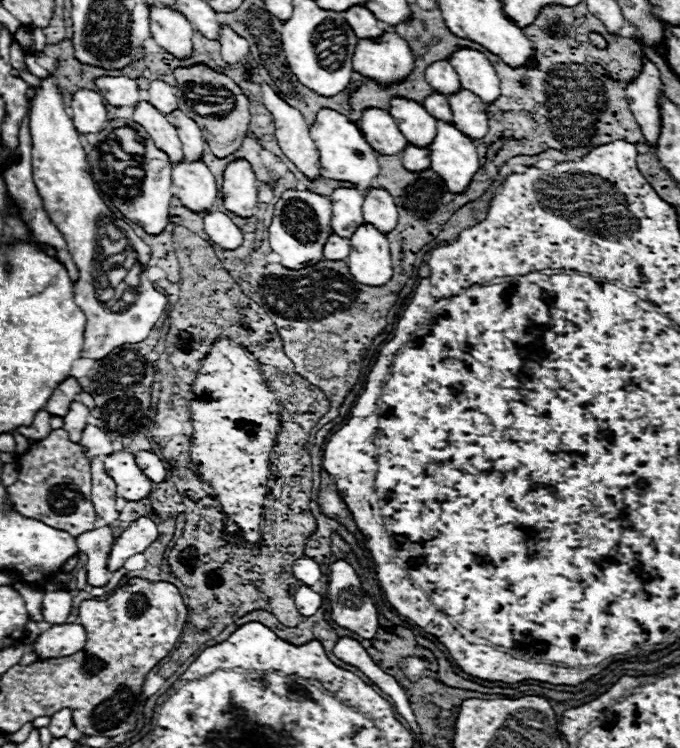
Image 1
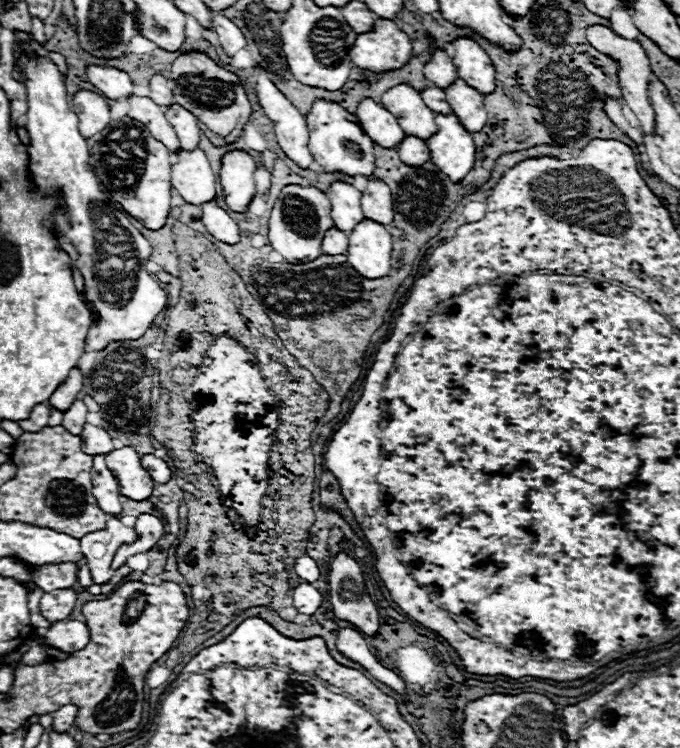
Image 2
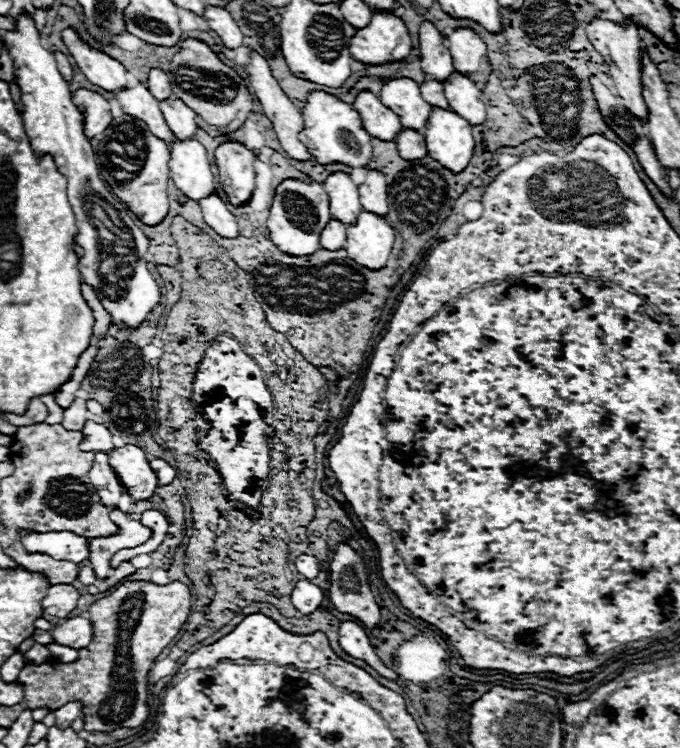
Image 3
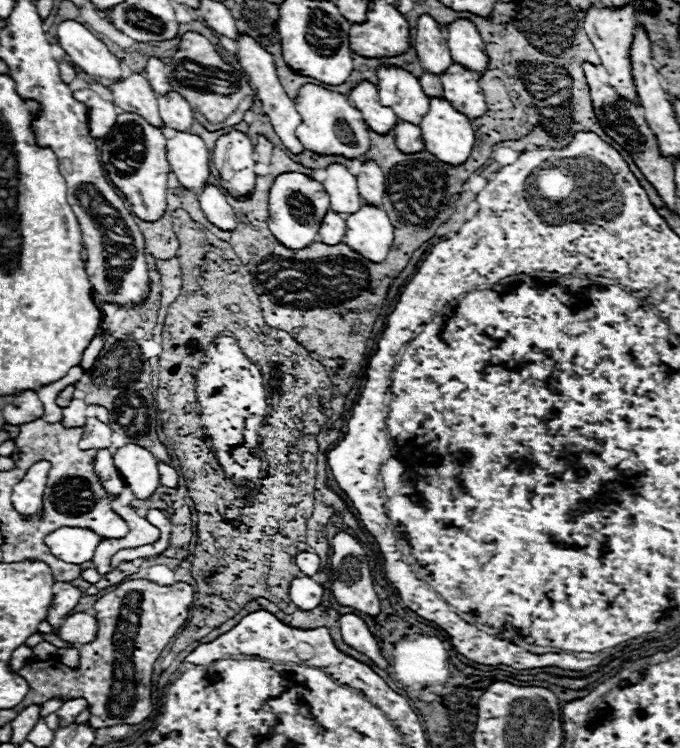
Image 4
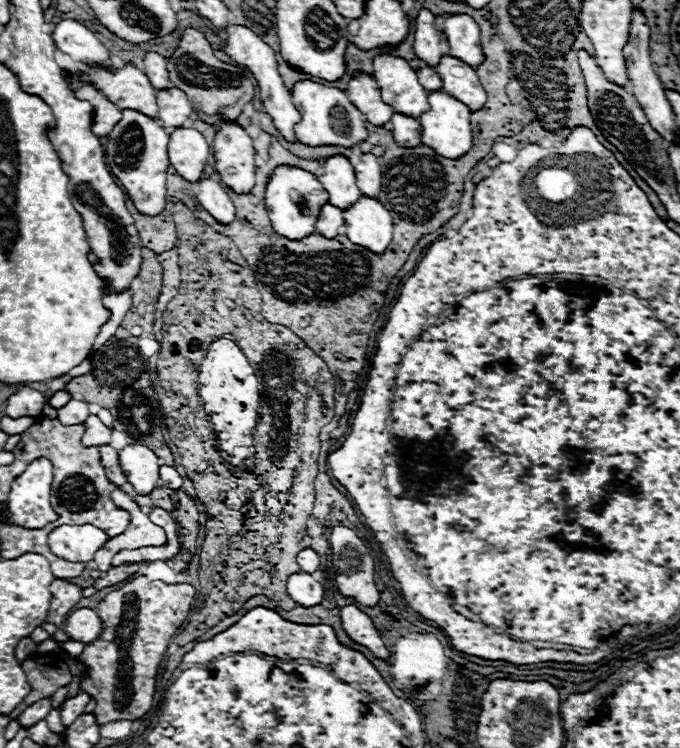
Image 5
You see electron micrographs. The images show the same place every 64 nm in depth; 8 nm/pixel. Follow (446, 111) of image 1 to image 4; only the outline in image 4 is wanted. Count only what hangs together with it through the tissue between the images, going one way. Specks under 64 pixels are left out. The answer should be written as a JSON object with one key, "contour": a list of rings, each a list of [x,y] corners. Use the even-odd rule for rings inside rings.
{"contour":[[[424,72],[420,76],[420,86],[424,88],[424,94],[426,96],[442,96],[442,82],[440,82],[440,76],[438,74],[430,74],[430,72]]]}

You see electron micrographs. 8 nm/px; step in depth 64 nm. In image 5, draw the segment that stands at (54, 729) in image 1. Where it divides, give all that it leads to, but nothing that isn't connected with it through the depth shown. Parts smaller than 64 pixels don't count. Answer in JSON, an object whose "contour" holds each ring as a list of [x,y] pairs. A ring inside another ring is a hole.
{"contour":[[[78,692],[76,696],[72,696],[72,698],[66,700],[63,708],[59,710],[62,723],[65,727],[72,724],[74,718],[84,712],[84,708],[86,708],[88,702],[90,702],[90,696],[86,692]]]}

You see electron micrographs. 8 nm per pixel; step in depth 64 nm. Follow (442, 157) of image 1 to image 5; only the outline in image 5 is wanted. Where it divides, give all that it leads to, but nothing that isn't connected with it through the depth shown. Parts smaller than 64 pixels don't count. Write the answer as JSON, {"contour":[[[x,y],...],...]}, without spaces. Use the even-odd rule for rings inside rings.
{"contour":[[[434,90],[428,94],[430,110],[420,114],[420,124],[422,124],[422,144],[428,144],[434,148],[440,156],[448,158],[458,158],[464,152],[470,150],[472,146],[472,128],[470,128],[470,112],[468,106],[456,100],[454,96],[446,94],[444,90]]]}

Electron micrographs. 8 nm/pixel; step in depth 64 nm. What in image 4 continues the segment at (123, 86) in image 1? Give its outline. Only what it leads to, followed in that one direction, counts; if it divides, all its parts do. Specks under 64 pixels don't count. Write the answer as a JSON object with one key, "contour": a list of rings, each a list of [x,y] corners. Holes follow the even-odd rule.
{"contour":[[[64,20],[58,24],[58,44],[66,54],[88,74],[106,80],[118,80],[122,76],[120,62],[108,52],[104,42],[100,42],[88,28],[80,22]]]}

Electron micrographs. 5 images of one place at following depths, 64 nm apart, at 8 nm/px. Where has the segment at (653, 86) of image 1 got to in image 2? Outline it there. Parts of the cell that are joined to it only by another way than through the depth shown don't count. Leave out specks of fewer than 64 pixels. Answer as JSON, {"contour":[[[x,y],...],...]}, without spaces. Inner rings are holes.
{"contour":[[[594,24],[592,28],[588,28],[588,30],[586,30],[586,38],[588,38],[588,42],[590,42],[598,52],[610,56],[614,62],[620,64],[618,84],[620,84],[622,96],[624,96],[628,108],[634,112],[640,128],[642,128],[646,134],[650,134],[652,128],[654,128],[654,110],[652,110],[650,100],[648,100],[648,80],[652,78],[652,68],[650,68],[648,56],[644,54],[644,48],[642,48],[636,40],[622,38],[622,36],[618,36],[616,32],[612,32],[608,26],[602,26],[602,24]]]}

